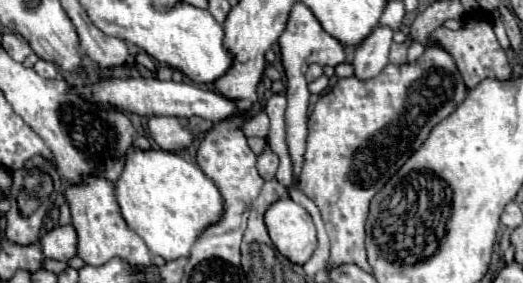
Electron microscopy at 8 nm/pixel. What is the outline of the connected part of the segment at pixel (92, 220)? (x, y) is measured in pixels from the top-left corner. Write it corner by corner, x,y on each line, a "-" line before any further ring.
86,179
84,185
70,185
66,191
66,199
72,211
72,225
78,233
78,257
88,265
104,265
106,261
120,257
130,267
150,267
150,251
146,243
132,231
124,217
120,215
120,207
116,201
114,185
106,179

